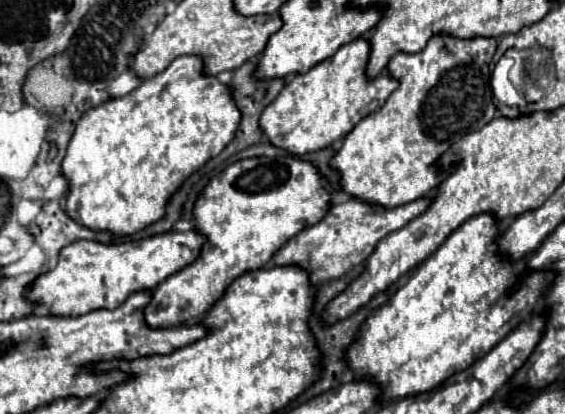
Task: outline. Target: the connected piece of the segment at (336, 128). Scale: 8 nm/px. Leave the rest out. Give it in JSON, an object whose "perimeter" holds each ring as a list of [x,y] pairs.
{"perimeter":[[[360,37],[342,45],[330,59],[320,61],[308,73],[288,79],[276,101],[270,103],[260,117],[260,127],[270,143],[294,155],[312,153],[346,137],[366,115],[382,107],[388,95],[398,87],[398,79],[388,73],[370,79],[366,75],[368,57],[370,41]]]}

